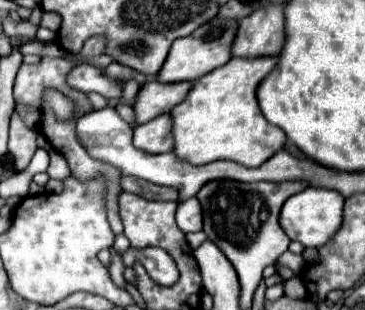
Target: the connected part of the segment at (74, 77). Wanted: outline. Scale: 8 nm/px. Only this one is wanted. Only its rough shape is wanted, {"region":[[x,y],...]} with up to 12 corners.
{"region":[[77,65],[67,73],[67,85],[119,99],[123,83],[107,79],[99,67]]}

